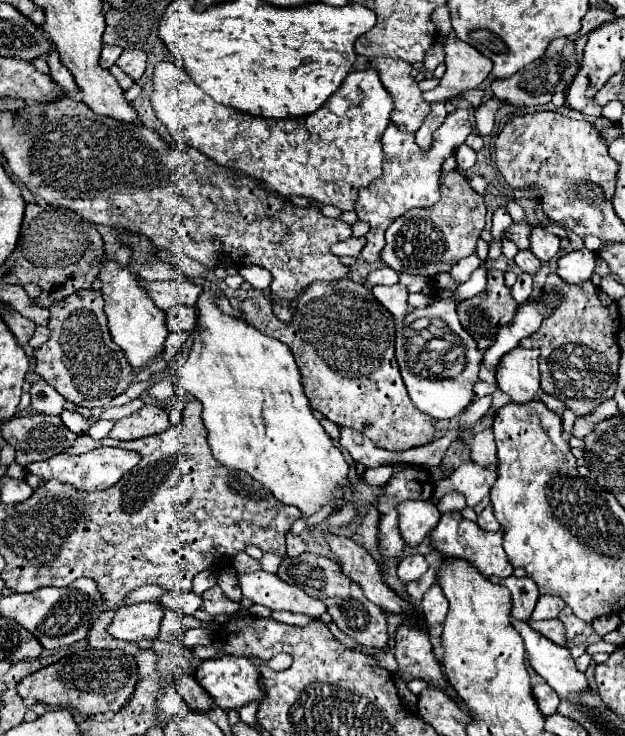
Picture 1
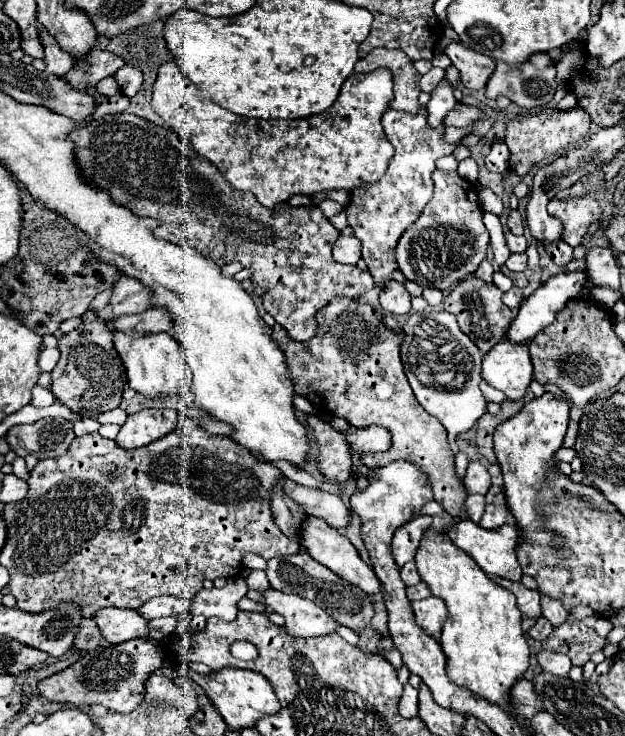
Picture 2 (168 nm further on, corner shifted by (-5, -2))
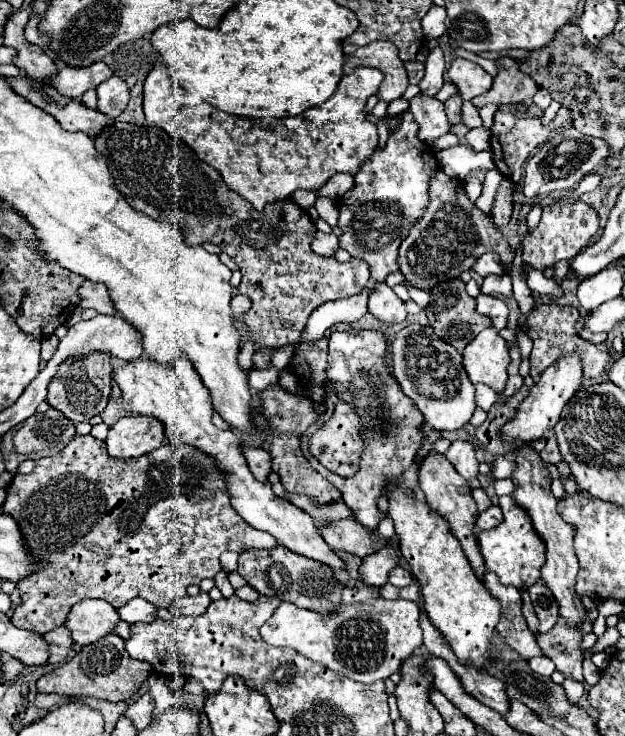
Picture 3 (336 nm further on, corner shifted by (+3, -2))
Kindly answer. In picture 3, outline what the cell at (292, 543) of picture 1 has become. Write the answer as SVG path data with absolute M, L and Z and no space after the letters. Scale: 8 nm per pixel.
M245 445L243 455L245 455L249 469L253 471L255 479L261 481L261 483L267 483L269 475L271 475L271 455L263 449L255 449L255 447L249 447L249 445Z

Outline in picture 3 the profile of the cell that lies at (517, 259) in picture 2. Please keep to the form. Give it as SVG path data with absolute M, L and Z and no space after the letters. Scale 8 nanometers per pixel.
M485 253L485 255L481 255L481 257L477 259L473 271L477 271L481 277L485 277L485 275L489 275L489 273L505 273L505 269L503 269L503 265L501 265L499 259L501 259L499 255Z

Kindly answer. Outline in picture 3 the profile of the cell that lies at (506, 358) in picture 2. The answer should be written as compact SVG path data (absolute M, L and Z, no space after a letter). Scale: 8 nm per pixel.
M489 327L463 349L463 367L469 379L477 383L489 385L499 395L507 387L507 367L511 363L507 343L499 337L495 327Z

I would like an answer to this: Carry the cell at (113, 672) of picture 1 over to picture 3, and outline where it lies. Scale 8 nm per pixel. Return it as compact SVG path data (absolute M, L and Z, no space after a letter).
M107 635L105 639L99 639L97 643L85 645L71 661L67 661L63 667L43 675L37 681L39 693L57 693L65 697L95 697L111 703L127 701L133 697L141 683L153 673L151 665L145 661L131 659L125 651L125 639L119 635Z

